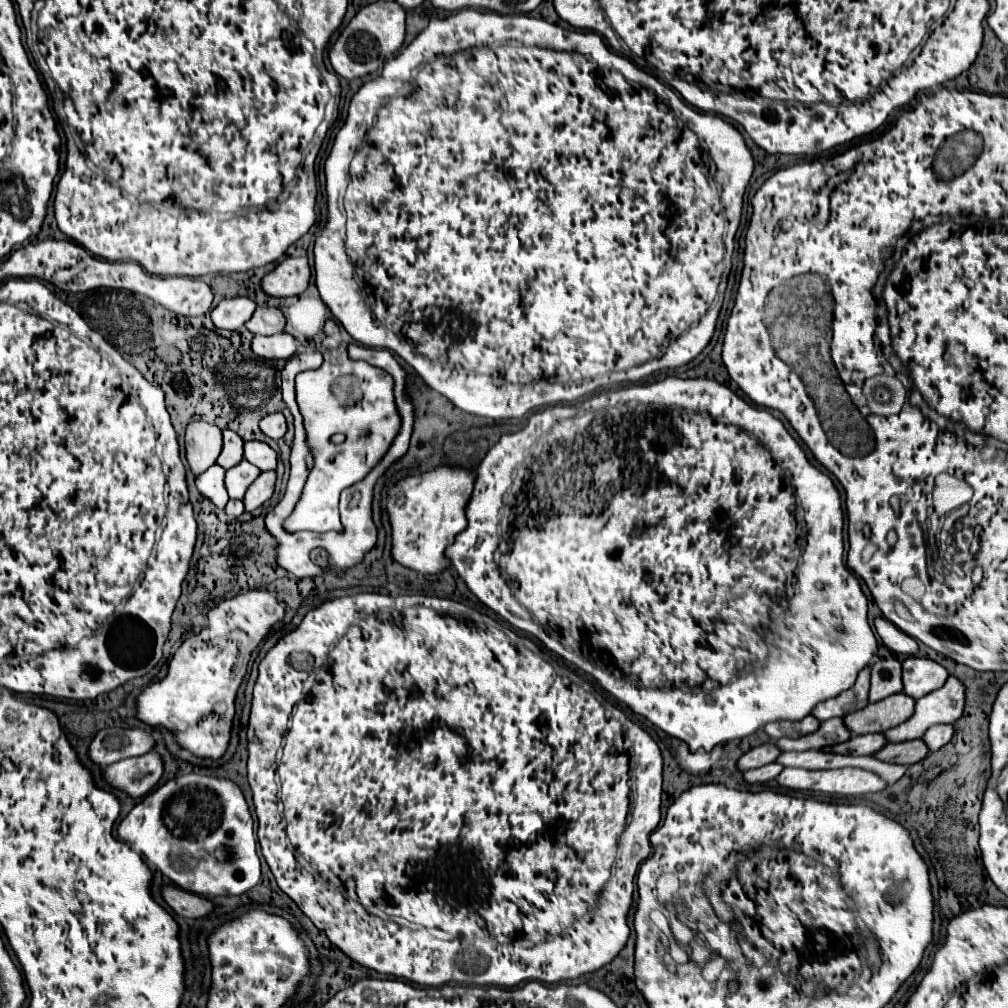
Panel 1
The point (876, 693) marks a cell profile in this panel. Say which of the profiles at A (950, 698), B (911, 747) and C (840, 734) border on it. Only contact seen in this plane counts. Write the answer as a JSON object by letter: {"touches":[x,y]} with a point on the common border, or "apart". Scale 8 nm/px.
{"A":"apart","B":"apart","C":"apart"}

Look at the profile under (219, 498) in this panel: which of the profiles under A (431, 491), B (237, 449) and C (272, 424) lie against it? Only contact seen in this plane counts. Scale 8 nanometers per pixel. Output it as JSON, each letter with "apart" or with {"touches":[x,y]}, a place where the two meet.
{"A":"apart","B":{"touches":[221,465]},"C":"apart"}

